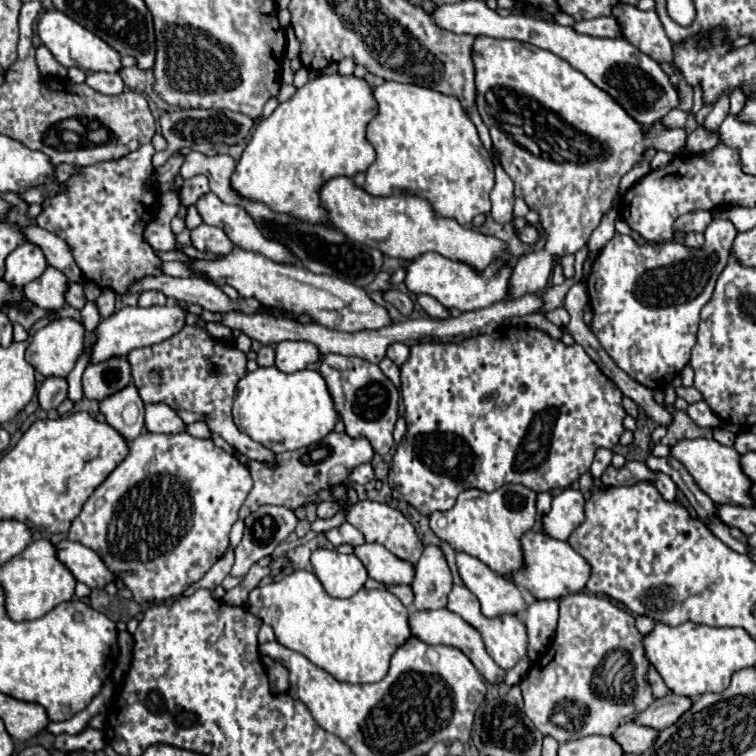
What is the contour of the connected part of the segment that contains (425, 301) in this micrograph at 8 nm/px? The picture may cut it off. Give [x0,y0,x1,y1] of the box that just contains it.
[418,294,448,318]

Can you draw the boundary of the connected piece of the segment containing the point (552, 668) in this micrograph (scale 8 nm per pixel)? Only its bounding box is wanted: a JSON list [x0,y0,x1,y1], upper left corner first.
[520,592,654,742]

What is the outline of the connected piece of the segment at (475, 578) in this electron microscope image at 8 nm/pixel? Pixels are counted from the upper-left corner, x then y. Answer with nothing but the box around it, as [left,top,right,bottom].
[456,552,528,618]

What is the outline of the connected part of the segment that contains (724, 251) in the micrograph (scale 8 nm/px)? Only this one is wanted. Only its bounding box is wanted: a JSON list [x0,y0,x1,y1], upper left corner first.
[588,218,738,390]

